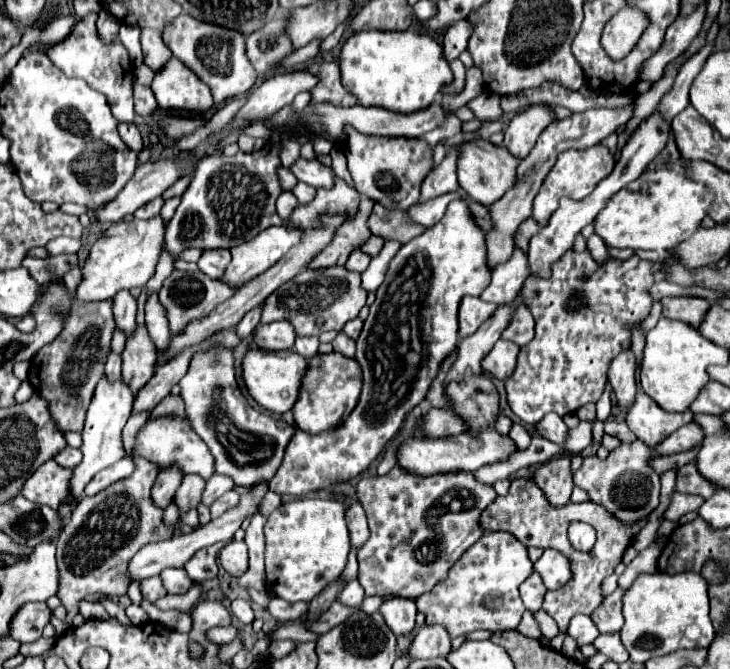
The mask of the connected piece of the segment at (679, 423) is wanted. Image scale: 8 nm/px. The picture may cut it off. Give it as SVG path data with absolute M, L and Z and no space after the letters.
M640 389L636 393L634 405L630 405L630 409L628 409L626 423L640 441L644 441L650 447L656 447L670 433L688 425L692 421L692 417L694 417L692 411L666 413L650 397L646 397L646 393L642 393L642 389Z

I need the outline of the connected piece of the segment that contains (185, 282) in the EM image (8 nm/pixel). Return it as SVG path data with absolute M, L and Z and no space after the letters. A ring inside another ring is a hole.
M172 271L172 275L164 279L164 285L162 285L158 297L160 297L162 305L168 311L170 331L172 333L180 333L188 321L206 317L216 305L226 301L236 291L238 289L230 289L230 285L226 285L222 281L214 281L214 279L206 277L200 271L194 271L194 273L190 273L190 271Z

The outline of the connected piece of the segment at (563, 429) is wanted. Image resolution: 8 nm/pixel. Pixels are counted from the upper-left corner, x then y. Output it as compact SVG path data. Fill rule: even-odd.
M548 413L546 417L542 417L542 421L538 421L536 431L538 431L538 435L546 437L548 441L562 445L562 443L564 443L564 439L566 439L568 427L564 425L562 417L558 417L556 413Z

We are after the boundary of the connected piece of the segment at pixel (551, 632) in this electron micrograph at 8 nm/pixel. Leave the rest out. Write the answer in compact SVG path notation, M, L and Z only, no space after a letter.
M538 611L536 613L536 623L540 625L540 631L542 631L542 635L544 637L548 637L548 639L554 639L560 631L558 631L558 625L556 625L556 621L546 613L546 611Z

